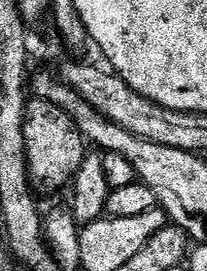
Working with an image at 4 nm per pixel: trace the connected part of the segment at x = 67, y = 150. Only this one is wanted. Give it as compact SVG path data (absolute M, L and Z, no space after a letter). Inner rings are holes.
M32 96L24 106L24 147L33 191L41 195L52 194L75 179L78 168L84 163L86 139L75 120L58 108L58 104L50 104L50 100Z

